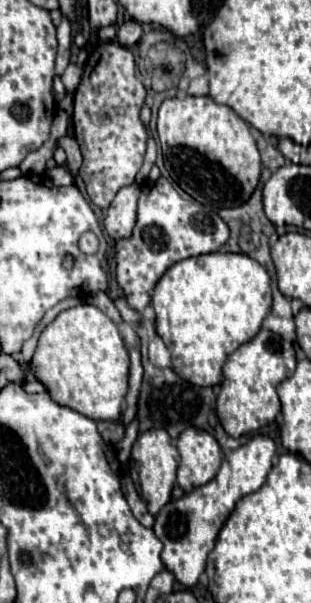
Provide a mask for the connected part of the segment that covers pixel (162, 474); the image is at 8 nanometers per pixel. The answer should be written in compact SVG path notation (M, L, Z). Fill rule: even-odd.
M152 429L152 431L144 431L142 435L138 435L134 447L132 447L132 459L138 467L138 475L140 475L140 489L142 489L142 499L148 503L148 511L152 515L158 515L160 509L170 501L170 493L172 487L176 483L176 467L178 467L178 451L174 441L166 433L165 429Z

